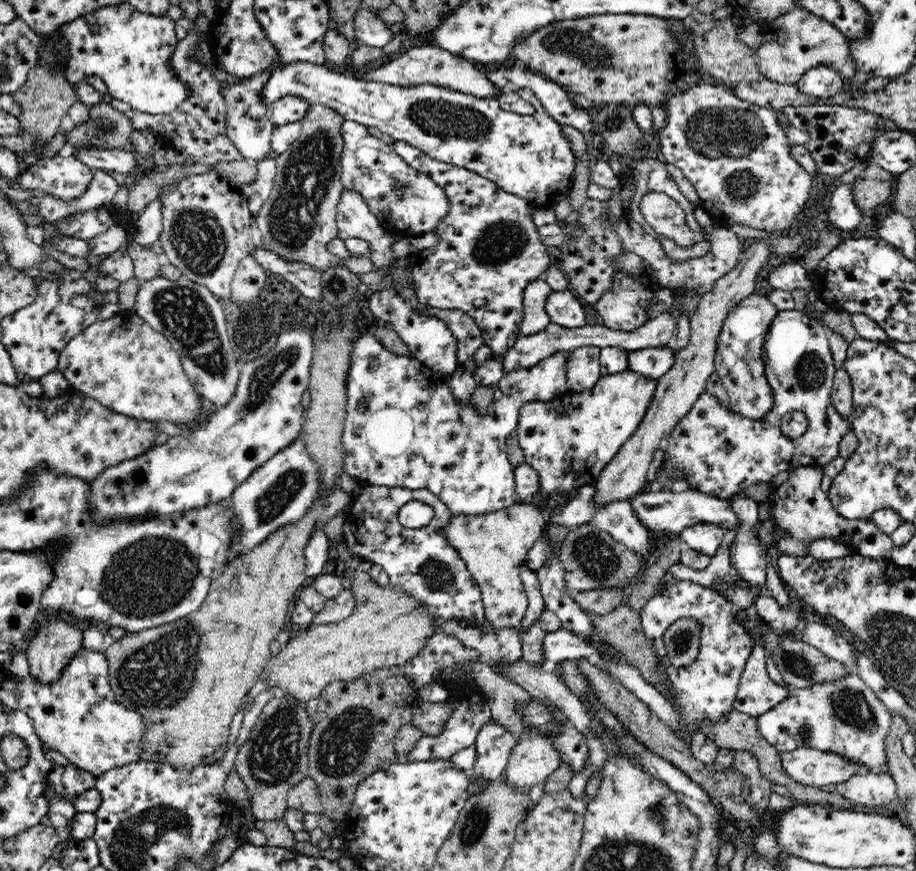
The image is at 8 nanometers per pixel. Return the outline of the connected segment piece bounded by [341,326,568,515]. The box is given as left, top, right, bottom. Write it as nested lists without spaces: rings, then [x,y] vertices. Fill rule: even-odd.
[[[365,326],[362,333],[359,334],[357,341],[354,343],[351,352],[351,367],[348,373],[347,380],[347,405],[346,416],[344,423],[344,432],[342,437],[342,444],[344,447],[344,470],[352,477],[358,479],[362,484],[380,485],[388,488],[408,488],[411,490],[426,489],[443,503],[447,508],[452,511],[452,515],[478,515],[478,514],[491,514],[502,508],[508,508],[516,503],[516,486],[515,486],[515,472],[514,467],[508,461],[506,455],[506,438],[514,432],[517,428],[518,416],[520,406],[526,402],[544,402],[554,399],[556,396],[561,396],[566,392],[566,362],[568,362],[568,351],[558,351],[548,358],[543,358],[537,362],[533,367],[518,369],[509,373],[504,373],[503,377],[497,382],[496,390],[493,394],[492,404],[488,406],[486,414],[480,416],[471,401],[462,402],[458,404],[452,396],[452,391],[448,386],[450,374],[436,371],[425,365],[422,361],[418,361],[408,356],[400,356],[399,353],[394,353],[382,343],[380,339],[374,335],[373,327]],[[360,401],[366,401],[368,406],[364,412],[359,411]]]

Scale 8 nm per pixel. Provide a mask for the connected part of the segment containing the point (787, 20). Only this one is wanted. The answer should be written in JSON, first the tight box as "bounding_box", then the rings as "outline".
{"bounding_box":[756,5,859,85],"outline":[[[800,5],[791,12],[783,14],[774,21],[766,21],[761,26],[764,43],[756,51],[760,73],[767,80],[776,81],[777,84],[797,85],[797,81],[811,68],[816,66],[829,66],[836,71],[843,80],[852,81],[859,72],[851,56],[851,47],[846,36],[834,24],[817,16]]]}

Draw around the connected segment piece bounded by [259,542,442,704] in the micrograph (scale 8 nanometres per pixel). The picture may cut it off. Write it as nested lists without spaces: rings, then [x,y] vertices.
[[[344,542],[337,543],[337,549],[338,555],[340,559],[344,561],[344,565],[346,565],[347,571],[351,573],[351,581],[353,583],[351,591],[353,592],[355,598],[355,607],[352,609],[352,614],[348,616],[348,618],[345,618],[338,623],[316,625],[312,624],[308,628],[296,629],[292,633],[288,644],[281,646],[280,652],[278,652],[278,654],[275,656],[270,655],[268,657],[264,668],[259,674],[259,678],[265,676],[268,679],[267,688],[270,688],[271,686],[277,686],[278,693],[291,696],[292,699],[294,699],[296,702],[301,702],[301,704],[308,704],[310,700],[314,700],[314,698],[320,698],[322,690],[324,690],[328,684],[332,684],[334,681],[353,681],[361,675],[368,674],[368,672],[372,672],[376,669],[383,669],[386,667],[402,668],[412,657],[416,656],[416,653],[426,644],[426,640],[428,640],[432,634],[438,633],[438,626],[442,624],[441,618],[434,618],[429,612],[426,612],[425,608],[421,605],[421,602],[418,602],[415,598],[413,598],[413,596],[405,594],[403,590],[398,590],[391,584],[380,587],[380,585],[376,584],[376,581],[372,581],[370,574],[366,574],[366,572],[362,572],[358,568],[361,559],[352,554],[352,552],[348,551],[348,547]]]

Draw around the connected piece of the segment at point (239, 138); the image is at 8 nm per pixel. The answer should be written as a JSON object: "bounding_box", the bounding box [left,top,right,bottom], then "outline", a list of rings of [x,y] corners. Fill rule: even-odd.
{"bounding_box":[221,66,275,162],"outline":[[[273,66],[266,68],[264,73],[251,77],[246,81],[240,81],[238,84],[221,84],[221,94],[224,96],[226,103],[226,132],[228,138],[234,144],[238,151],[239,157],[251,159],[260,162],[265,160],[271,152],[271,138],[275,126],[268,115],[268,105],[263,103],[260,90],[264,88],[275,71]]]}

